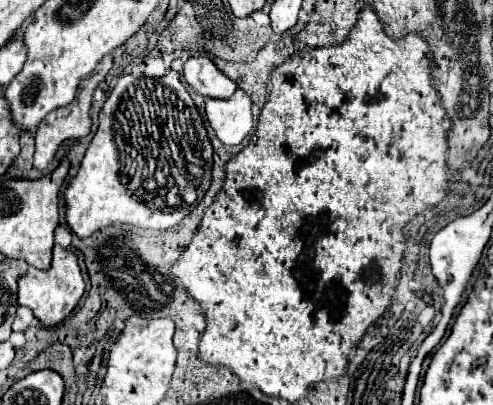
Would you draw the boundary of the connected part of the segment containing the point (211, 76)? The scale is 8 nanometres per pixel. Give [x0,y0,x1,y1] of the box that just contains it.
[183,57,236,99]

